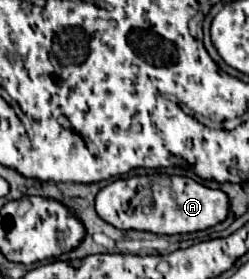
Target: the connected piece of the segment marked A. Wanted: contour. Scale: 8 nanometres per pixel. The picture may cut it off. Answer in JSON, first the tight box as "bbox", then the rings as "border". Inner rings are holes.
{"bbox":[95,177,229,233],"border":[[[127,177],[103,187],[95,197],[97,215],[117,229],[151,233],[193,233],[217,225],[227,217],[229,199],[221,189],[209,189],[189,177],[171,177],[171,185],[155,183],[155,177]],[[147,189],[147,191],[145,191]],[[145,191],[145,193],[143,193]]]}

